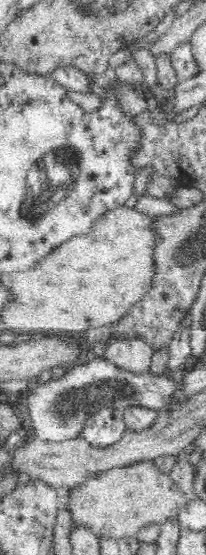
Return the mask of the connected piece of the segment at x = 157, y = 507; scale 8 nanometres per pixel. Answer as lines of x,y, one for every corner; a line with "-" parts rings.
146,460
98,473
69,491
67,505
72,510
74,524
87,525
99,539
118,539
133,537
149,524
176,522
187,500
188,495
168,472
162,471
154,461

